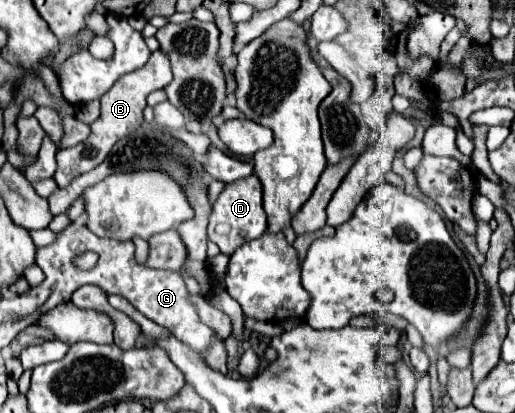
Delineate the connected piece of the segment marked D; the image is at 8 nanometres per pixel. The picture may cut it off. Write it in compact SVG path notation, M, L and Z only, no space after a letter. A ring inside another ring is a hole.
M252 174L248 178L226 184L226 188L220 192L218 200L212 206L208 238L220 248L222 254L230 256L238 246L254 238L260 238L264 232L266 232L266 212L262 208L262 184L258 176Z

